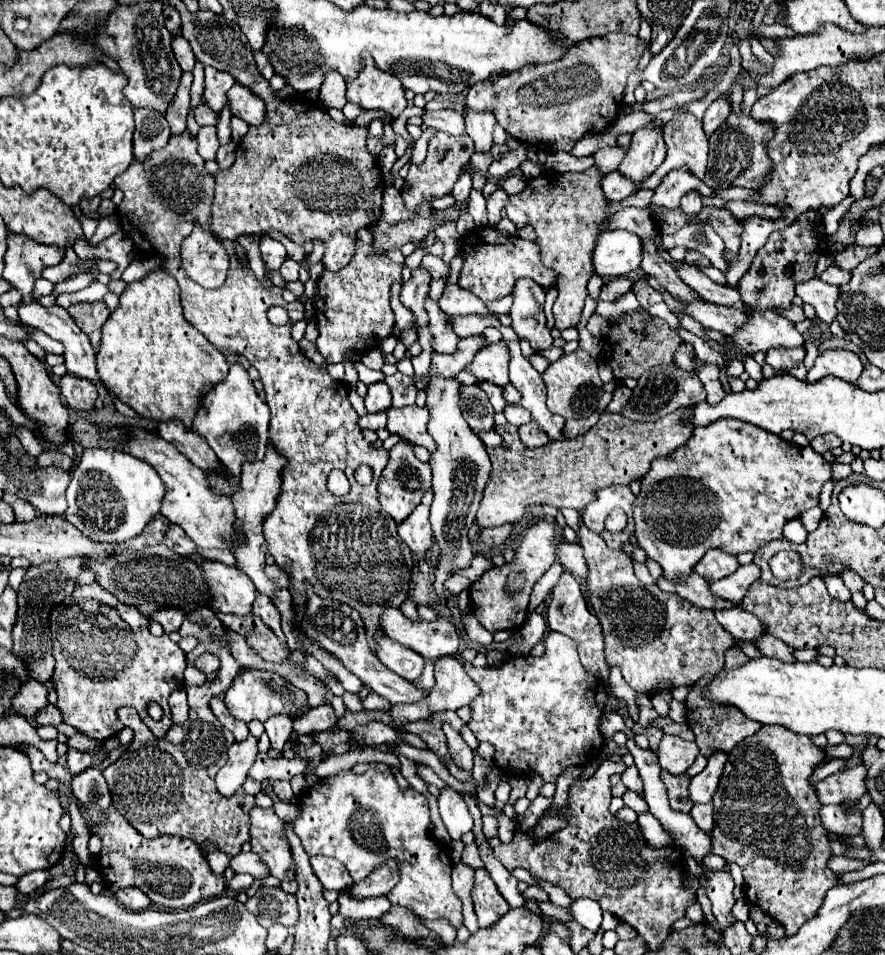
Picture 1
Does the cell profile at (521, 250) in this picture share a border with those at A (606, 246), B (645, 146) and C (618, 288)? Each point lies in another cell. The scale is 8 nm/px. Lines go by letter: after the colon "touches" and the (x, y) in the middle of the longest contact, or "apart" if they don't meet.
A: apart
B: apart
C: apart

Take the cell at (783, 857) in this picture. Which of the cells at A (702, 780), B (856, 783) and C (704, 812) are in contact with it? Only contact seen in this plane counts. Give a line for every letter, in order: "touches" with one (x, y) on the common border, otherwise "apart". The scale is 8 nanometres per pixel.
A: touches (720, 777)
B: touches (816, 795)
C: touches (712, 816)

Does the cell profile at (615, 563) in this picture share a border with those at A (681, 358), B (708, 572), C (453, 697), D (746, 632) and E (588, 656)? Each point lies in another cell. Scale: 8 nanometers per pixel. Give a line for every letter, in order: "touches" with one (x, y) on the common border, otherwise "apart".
A: apart
B: apart
C: apart
D: touches (722, 626)
E: touches (602, 631)

